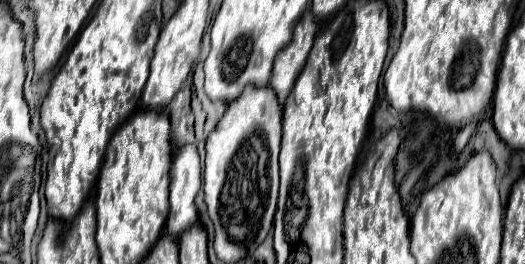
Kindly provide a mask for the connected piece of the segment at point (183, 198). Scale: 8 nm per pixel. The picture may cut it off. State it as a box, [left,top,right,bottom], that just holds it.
[166,145,200,237]

